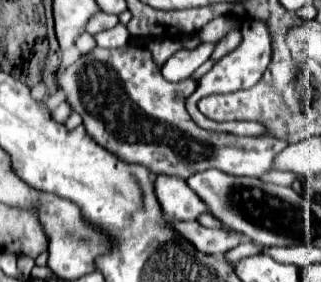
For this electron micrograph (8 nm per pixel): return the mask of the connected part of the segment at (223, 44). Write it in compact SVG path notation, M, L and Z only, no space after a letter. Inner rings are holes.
M235 27L229 35L225 35L219 43L217 43L217 49L215 49L215 53L211 55L213 59L221 59L221 57L225 57L227 53L231 53L231 51L235 51L237 47L239 47L239 43L241 43L241 39L243 39L243 35L241 35L241 29L239 27Z

